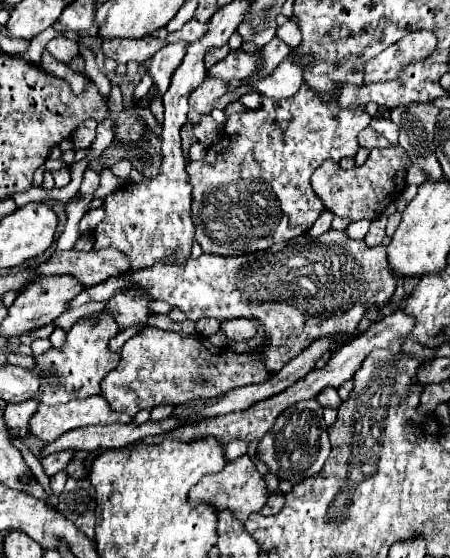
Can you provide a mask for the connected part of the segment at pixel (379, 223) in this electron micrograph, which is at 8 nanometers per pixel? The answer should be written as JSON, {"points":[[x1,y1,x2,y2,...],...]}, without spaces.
{"points":[[385,215,377,217,377,219,371,223,371,229,369,229,367,237,365,237,365,243,367,243,369,247,381,245,381,241,383,241,383,237,385,237,385,223,387,223,387,217,385,217]]}

